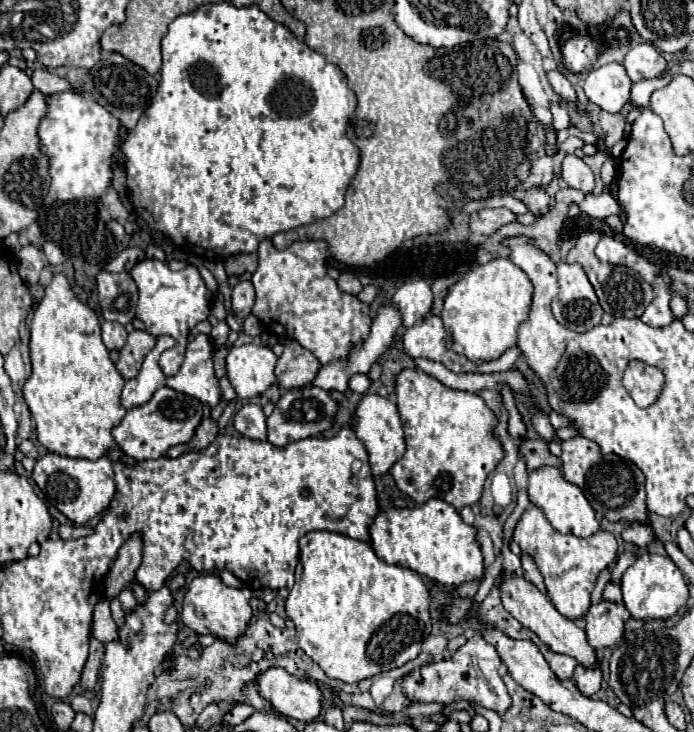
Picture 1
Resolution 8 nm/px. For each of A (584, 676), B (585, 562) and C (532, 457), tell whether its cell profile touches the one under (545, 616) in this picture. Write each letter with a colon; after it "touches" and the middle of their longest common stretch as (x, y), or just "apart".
A: touches (587, 667)
B: touches (560, 611)
C: apart

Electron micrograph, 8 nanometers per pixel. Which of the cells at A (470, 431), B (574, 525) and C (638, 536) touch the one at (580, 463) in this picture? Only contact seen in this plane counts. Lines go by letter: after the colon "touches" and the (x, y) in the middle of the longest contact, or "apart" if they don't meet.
A: apart
B: touches (582, 492)
C: touches (638, 522)

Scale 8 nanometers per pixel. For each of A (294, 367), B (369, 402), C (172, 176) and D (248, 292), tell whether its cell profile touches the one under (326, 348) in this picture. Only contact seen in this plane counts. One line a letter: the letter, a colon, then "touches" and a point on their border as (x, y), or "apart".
A: touches (305, 348)
B: apart
C: touches (261, 242)
D: touches (255, 295)

